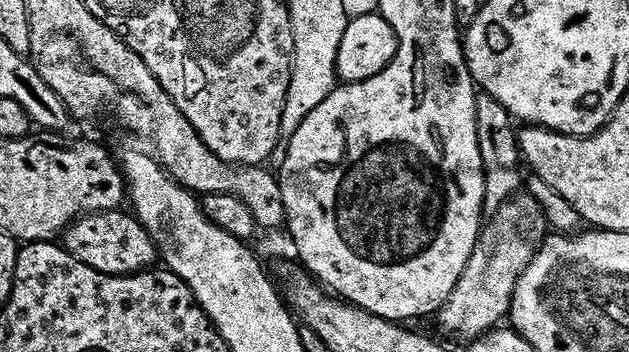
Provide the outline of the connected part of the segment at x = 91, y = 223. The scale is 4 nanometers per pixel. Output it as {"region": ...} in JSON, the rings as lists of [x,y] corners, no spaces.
{"region":[[[123,209],[105,210],[99,214],[85,214],[83,218],[72,223],[62,235],[62,243],[68,249],[69,259],[75,260],[79,265],[89,266],[103,274],[115,274],[127,276],[147,271],[155,267],[158,262],[158,251],[152,242],[146,228],[140,223],[140,219],[131,213],[123,214]]]}

